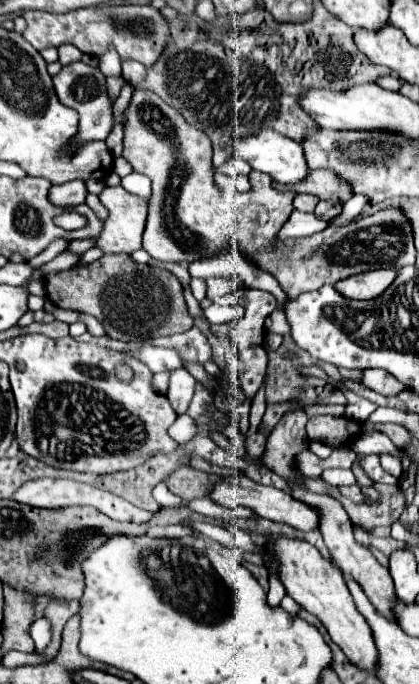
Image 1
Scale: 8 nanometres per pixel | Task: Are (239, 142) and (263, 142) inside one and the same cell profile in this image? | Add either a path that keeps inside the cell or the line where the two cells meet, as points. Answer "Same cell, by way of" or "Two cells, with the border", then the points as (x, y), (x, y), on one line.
Same cell, by way of (251, 148)

